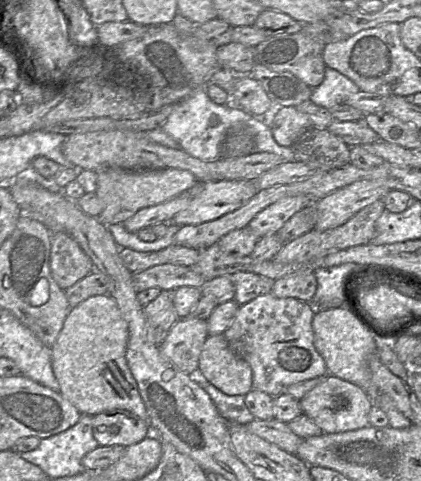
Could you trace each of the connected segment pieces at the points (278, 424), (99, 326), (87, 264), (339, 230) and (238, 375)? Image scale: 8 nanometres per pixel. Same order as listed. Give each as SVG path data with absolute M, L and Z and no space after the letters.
M254 419L245 426L251 433L275 444L290 454L295 454L302 442L302 438L293 433L287 423L276 419Z
M108 294L95 295L70 309L50 348L51 365L59 392L82 415L124 409L148 421L145 405L126 360L128 323Z
M66 232L51 235L50 271L57 285L65 290L94 269L91 258Z
M377 200L364 207L344 224L329 230L310 230L300 237L283 245L282 249L273 257L280 263L308 263L329 253L352 246L368 244L376 236L376 221L385 210L383 200Z
M223 334L207 336L197 377L226 395L246 395L253 389L250 365L232 350Z

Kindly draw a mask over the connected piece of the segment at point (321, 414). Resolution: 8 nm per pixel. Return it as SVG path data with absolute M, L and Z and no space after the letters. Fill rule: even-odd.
M328 374L326 378L299 400L302 413L323 433L340 433L369 426L372 403L364 389L356 384Z

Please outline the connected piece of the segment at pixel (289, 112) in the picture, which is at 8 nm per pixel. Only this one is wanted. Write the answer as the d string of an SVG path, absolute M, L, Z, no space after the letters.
M282 107L271 126L275 141L284 147L292 145L313 127L309 116L296 107Z

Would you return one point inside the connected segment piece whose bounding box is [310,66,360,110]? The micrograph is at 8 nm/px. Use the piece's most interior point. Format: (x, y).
(335, 89)

